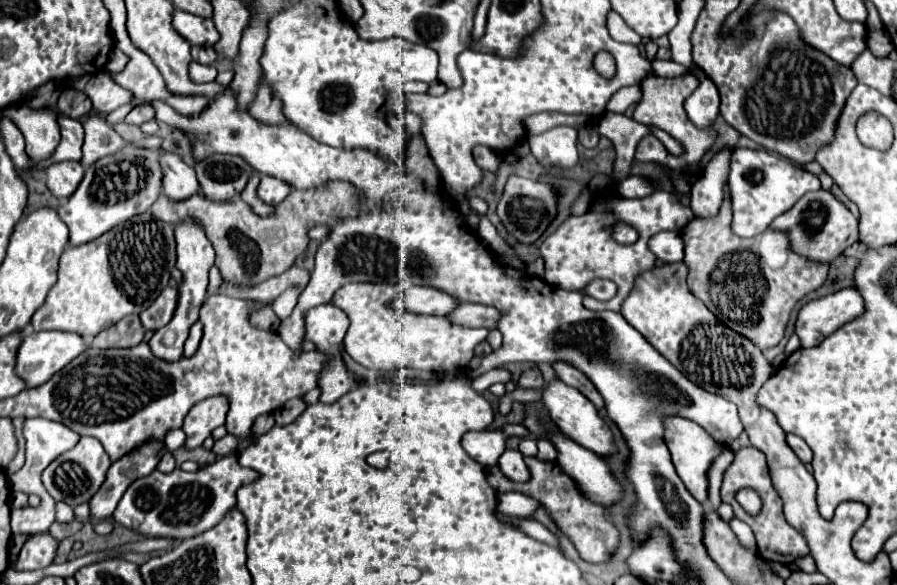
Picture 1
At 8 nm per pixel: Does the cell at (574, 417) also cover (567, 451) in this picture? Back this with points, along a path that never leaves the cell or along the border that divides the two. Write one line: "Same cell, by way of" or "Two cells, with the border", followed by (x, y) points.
Two cells, with the border (549, 421), (568, 439), (572, 439), (578, 445), (603, 457)

